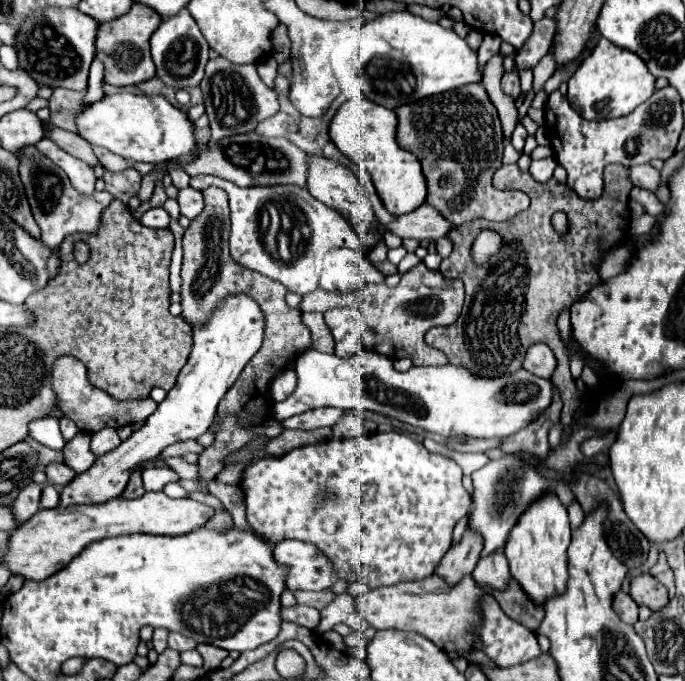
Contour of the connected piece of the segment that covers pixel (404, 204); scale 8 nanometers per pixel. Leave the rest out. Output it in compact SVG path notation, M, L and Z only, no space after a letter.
M362 95L346 101L336 119L332 119L332 139L336 139L336 147L340 147L340 151L344 151L356 165L370 171L384 207L394 217L416 211L426 203L428 197L428 185L420 167L420 159L398 145L396 127L398 117L394 111L388 111L376 103L368 103L368 99Z

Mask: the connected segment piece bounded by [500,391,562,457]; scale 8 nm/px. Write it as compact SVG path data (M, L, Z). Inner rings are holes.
M556 391L554 403L544 411L544 415L540 415L534 423L530 423L530 425L524 427L522 431L510 435L510 437L502 443L500 449L506 451L506 453L512 453L512 451L530 451L530 453L534 453L534 455L538 455L538 457L544 457L544 453L548 453L548 433L550 433L550 429L552 429L554 425L560 423L560 411L562 411L562 401L560 401L558 391Z

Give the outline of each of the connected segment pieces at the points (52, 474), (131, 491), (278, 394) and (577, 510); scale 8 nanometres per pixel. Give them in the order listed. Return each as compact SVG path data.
M50 463L50 465L46 465L46 475L48 475L48 481L50 481L50 483L62 485L62 487L76 477L74 469L70 469L70 467L64 465L64 463Z
M134 469L132 475L130 475L130 481L128 481L128 485L126 485L124 493L122 493L122 497L124 497L124 499L136 499L136 497L140 497L140 495L144 495L142 477L140 477L140 469Z
M288 369L288 371L280 373L272 381L270 395L272 395L274 401L284 401L284 399L288 399L294 393L294 389L296 389L296 373L292 369Z
M576 499L568 505L568 517L570 517L572 529L576 529L582 523L582 519L584 519L584 511L582 511L582 507L580 507L580 503Z

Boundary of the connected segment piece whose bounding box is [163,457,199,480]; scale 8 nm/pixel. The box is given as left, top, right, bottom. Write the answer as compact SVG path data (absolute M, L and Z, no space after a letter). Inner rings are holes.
M181 457L166 458L163 461L173 468L181 479L196 480L199 478L197 467L187 463Z

